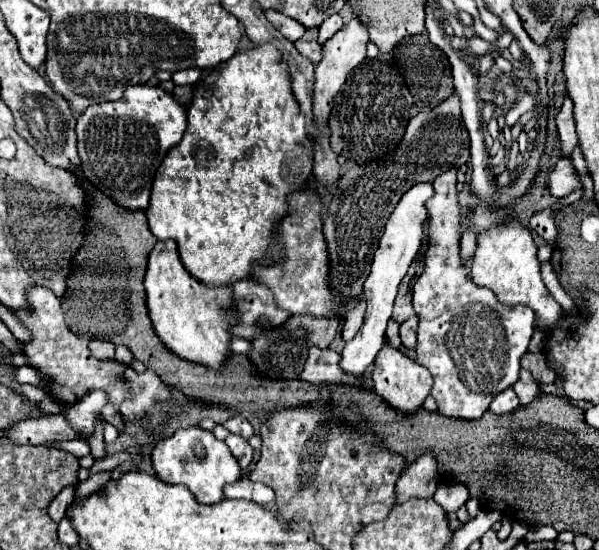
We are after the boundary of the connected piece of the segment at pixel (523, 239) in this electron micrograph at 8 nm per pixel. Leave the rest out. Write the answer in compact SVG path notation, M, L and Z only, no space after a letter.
M504 219L492 229L478 235L478 247L472 257L472 281L476 285L492 289L500 303L520 303L530 307L536 313L536 323L540 325L540 329L554 325L562 315L562 307L554 301L542 281L532 233L518 219Z

